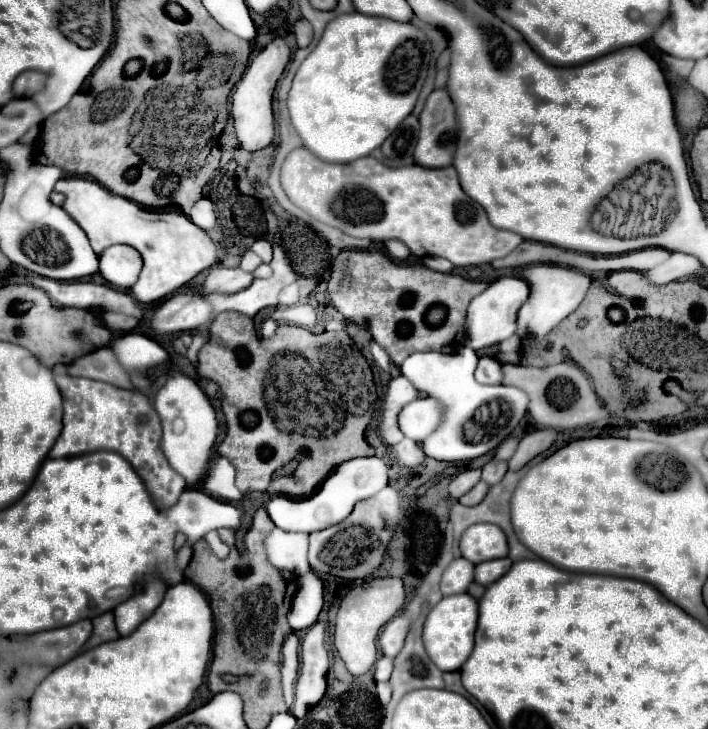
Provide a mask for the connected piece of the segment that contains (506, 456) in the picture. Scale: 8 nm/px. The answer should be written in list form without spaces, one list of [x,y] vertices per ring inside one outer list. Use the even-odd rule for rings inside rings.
[[[507,437],[507,439],[497,447],[497,451],[495,451],[495,459],[497,459],[497,461],[509,461],[511,455],[515,453],[515,449],[517,449],[517,443],[519,443],[519,439],[515,439],[515,437]]]

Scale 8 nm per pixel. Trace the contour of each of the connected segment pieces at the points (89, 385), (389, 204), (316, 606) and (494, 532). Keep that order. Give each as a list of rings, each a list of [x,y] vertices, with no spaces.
[[[59,375],[57,387],[63,395],[63,431],[49,451],[51,459],[73,457],[93,453],[99,449],[119,451],[141,475],[147,491],[159,507],[171,507],[177,503],[181,491],[187,487],[185,479],[167,463],[161,451],[161,423],[153,405],[143,393],[125,391],[111,383]]]
[[[299,147],[283,163],[281,185],[287,197],[317,221],[379,243],[399,239],[419,259],[433,255],[445,257],[457,267],[483,265],[507,257],[523,241],[517,233],[493,227],[479,203],[471,203],[467,197],[465,205],[465,191],[459,185],[455,167],[425,169],[409,165],[391,169],[373,157],[339,165],[325,163]]]
[[[307,571],[305,575],[301,575],[299,591],[291,601],[291,611],[287,615],[289,625],[293,627],[293,631],[309,629],[317,621],[321,609],[323,609],[323,581],[319,573]]]
[[[491,523],[471,525],[461,537],[461,553],[471,563],[483,563],[507,557],[509,545],[501,527]]]

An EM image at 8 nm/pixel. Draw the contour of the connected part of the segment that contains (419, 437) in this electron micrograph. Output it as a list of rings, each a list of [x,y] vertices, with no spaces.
[[[419,397],[399,413],[399,427],[405,437],[423,443],[443,421],[445,407],[433,397]]]

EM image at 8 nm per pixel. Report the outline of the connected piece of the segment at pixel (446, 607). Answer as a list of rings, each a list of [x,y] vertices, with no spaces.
[[[469,593],[443,597],[429,613],[423,627],[423,643],[429,657],[441,671],[459,671],[461,665],[467,661],[467,655],[471,655],[475,643],[473,635],[477,627],[477,615],[479,615],[479,603]]]

